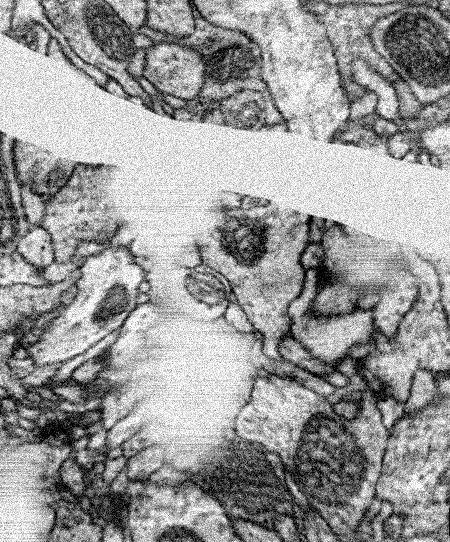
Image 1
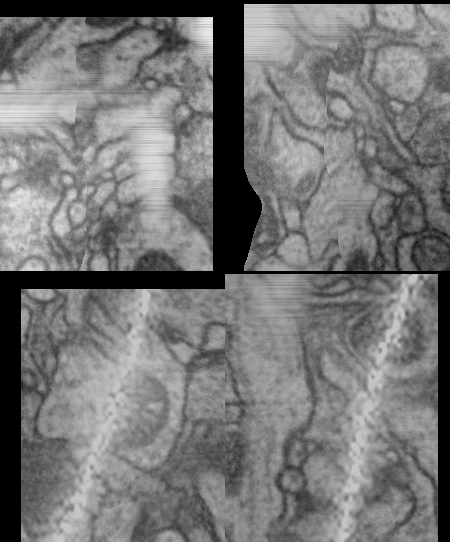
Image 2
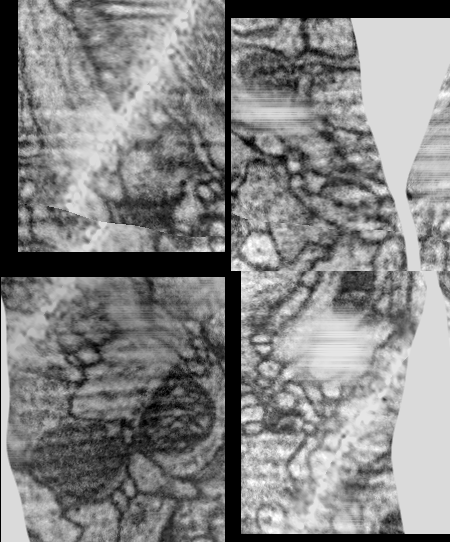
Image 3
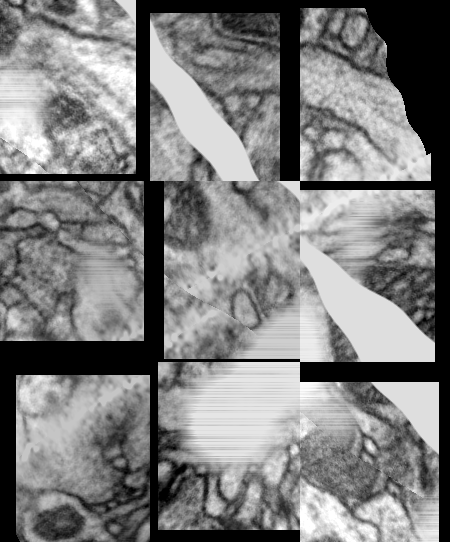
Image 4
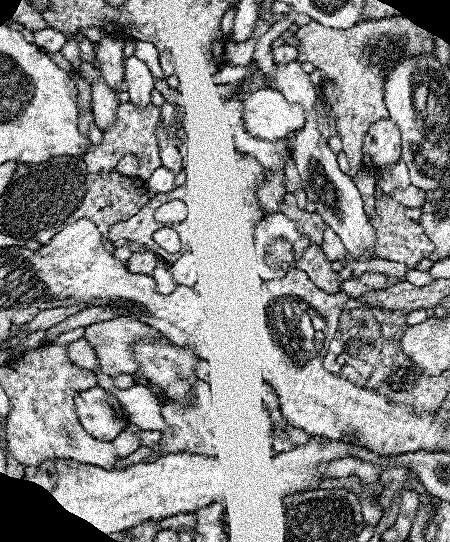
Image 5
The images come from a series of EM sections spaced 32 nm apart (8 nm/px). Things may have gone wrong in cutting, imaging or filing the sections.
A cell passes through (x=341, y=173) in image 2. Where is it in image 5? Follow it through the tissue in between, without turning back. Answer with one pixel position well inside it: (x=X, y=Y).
(x=398, y=239)

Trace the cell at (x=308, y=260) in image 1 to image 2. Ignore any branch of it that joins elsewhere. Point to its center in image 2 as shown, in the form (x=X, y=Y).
(x=292, y=479)

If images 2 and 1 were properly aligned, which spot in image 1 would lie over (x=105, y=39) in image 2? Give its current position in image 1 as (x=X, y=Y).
(x=114, y=327)

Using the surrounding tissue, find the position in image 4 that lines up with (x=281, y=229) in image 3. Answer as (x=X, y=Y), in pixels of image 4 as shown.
(x=34, y=292)

